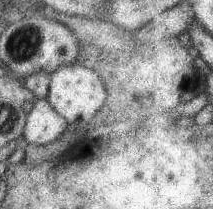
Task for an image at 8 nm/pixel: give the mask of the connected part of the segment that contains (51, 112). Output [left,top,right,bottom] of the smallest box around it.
[24,99,68,144]

